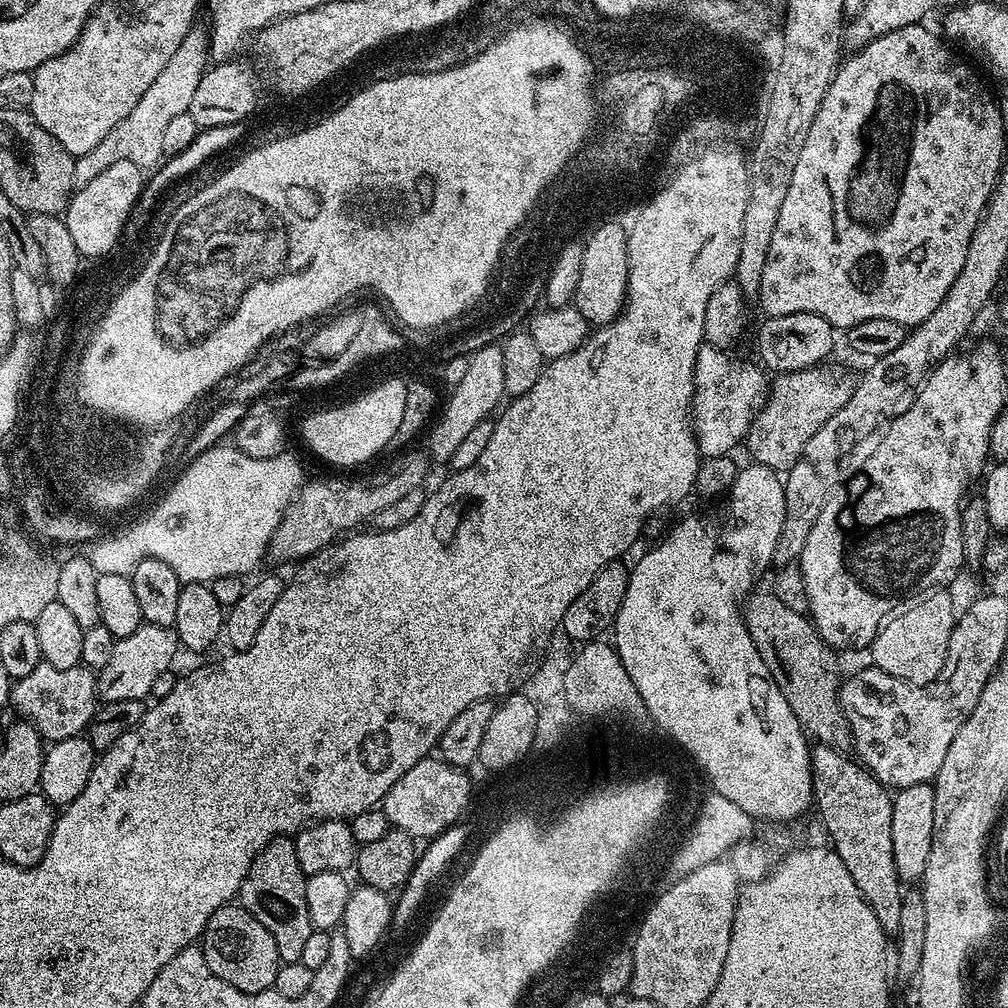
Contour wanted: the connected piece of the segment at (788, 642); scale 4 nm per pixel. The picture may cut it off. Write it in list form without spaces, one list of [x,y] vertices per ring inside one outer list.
[[[753,590],[743,601],[742,611],[746,630],[762,654],[762,662],[772,671],[776,685],[782,690],[794,718],[813,741],[832,748],[848,750],[853,747],[852,731],[840,705],[842,675],[836,669],[837,653],[818,634],[811,619],[798,610],[790,610],[771,590]]]

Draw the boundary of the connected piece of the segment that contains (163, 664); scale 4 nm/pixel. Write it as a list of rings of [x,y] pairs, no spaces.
[[[147,622],[141,624],[138,631],[126,638],[116,641],[114,654],[110,662],[99,669],[96,690],[101,701],[110,700],[144,700],[151,697],[154,681],[158,674],[173,667],[172,659],[178,649],[178,637],[172,628],[163,628]]]

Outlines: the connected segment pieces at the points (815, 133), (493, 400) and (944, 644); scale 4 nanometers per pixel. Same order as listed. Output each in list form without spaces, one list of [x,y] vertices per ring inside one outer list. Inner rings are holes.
[[[923,23],[911,24],[910,26],[902,26],[890,34],[882,34],[882,38],[870,41],[865,48],[853,51],[849,55],[852,57],[849,60],[847,57],[832,73],[832,81],[822,98],[822,106],[818,110],[818,114],[814,114],[814,122],[806,134],[802,154],[798,154],[798,166],[794,166],[794,178],[790,178],[790,190],[786,190],[786,198],[782,202],[782,210],[778,214],[778,226],[774,226],[774,238],[770,238],[770,254],[766,258],[766,270],[762,270],[762,286],[758,293],[758,301],[760,300],[760,304],[765,308],[765,313],[768,316],[818,314],[818,318],[826,318],[826,322],[830,322],[833,329],[836,330],[853,328],[858,322],[866,322],[870,318],[890,318],[890,322],[915,326],[926,322],[926,318],[930,318],[930,314],[934,314],[934,310],[938,310],[938,306],[942,306],[942,298],[946,298],[950,286],[954,286],[954,278],[958,278],[958,273],[961,272],[962,266],[966,262],[966,250],[970,250],[970,240],[974,238],[976,227],[990,202],[990,194],[998,182],[998,174],[1006,164],[1006,160],[1004,160],[1004,132],[1006,132],[1006,126],[1002,122],[1000,106],[994,99],[993,93],[991,91],[988,93],[984,89],[983,82],[947,48],[949,45],[939,35],[936,37],[930,29],[924,27]]]
[[[492,343],[471,354],[470,366],[466,370],[466,375],[462,377],[462,382],[458,382],[451,389],[452,397],[449,398],[448,405],[444,408],[444,417],[440,421],[437,419],[431,425],[432,433],[430,433],[431,428],[427,433],[429,436],[426,448],[433,461],[451,461],[454,450],[458,450],[458,446],[465,440],[466,434],[470,434],[470,430],[474,430],[474,426],[478,426],[478,422],[489,419],[501,407],[500,399],[505,399],[506,396],[503,353],[504,349],[499,343]]]
[[[944,590],[933,591],[885,620],[880,633],[872,639],[870,645],[871,663],[886,674],[913,686],[934,682],[946,662],[958,615],[958,608],[952,605],[952,600],[946,593]]]

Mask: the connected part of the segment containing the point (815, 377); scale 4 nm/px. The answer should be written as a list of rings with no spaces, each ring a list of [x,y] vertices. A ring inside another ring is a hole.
[[[817,366],[797,372],[782,372],[771,381],[768,398],[753,418],[746,437],[746,443],[755,463],[773,468],[777,474],[787,473],[788,469],[794,466],[794,462],[802,458],[802,450],[806,450],[806,442],[810,442],[810,438],[814,438],[814,434],[818,434],[818,430],[822,430],[822,426],[826,426],[826,422],[830,422],[830,418],[834,418],[834,414],[838,414],[838,410],[842,410],[846,402],[850,402],[850,394],[854,394],[856,389],[857,377],[843,372],[840,368],[824,367],[828,366]]]

